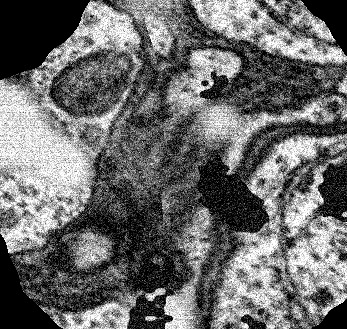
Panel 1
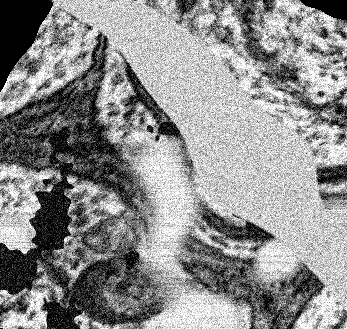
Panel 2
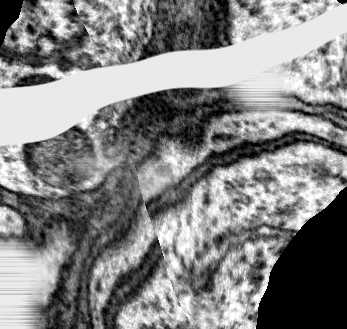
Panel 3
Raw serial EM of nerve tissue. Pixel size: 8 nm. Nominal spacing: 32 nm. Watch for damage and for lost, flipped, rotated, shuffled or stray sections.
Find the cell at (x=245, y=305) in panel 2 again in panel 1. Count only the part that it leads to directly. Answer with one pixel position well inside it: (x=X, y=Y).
(x=161, y=40)

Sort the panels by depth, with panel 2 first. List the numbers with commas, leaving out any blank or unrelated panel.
2, 3, 1

